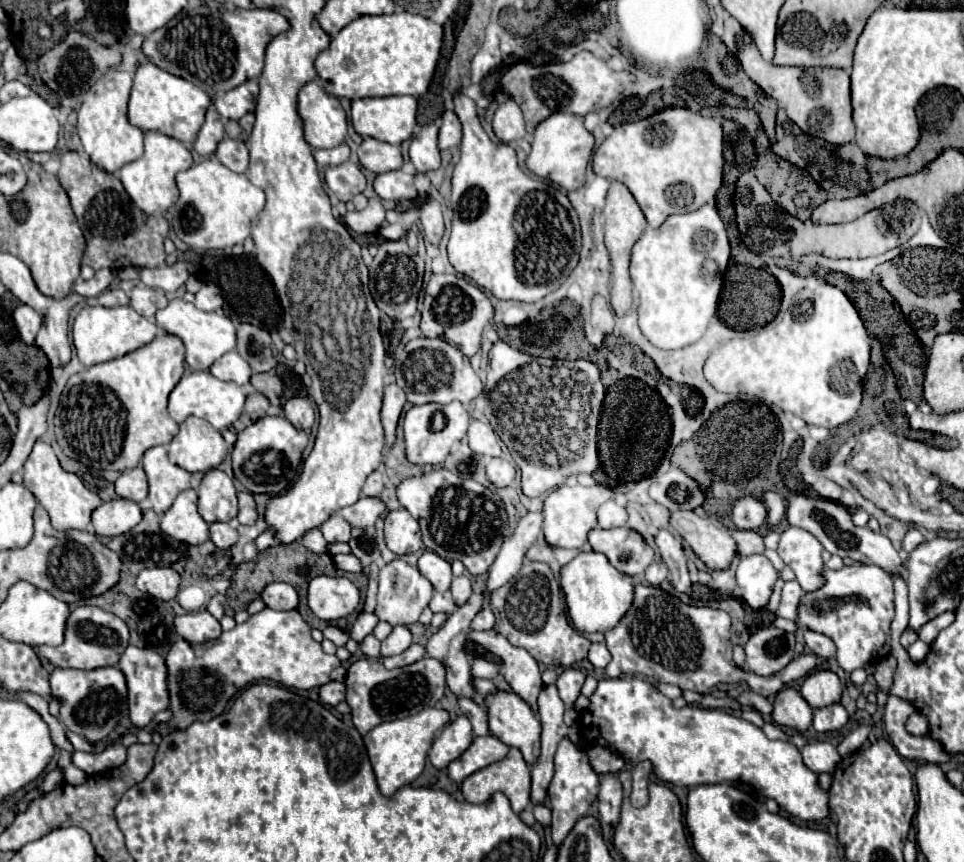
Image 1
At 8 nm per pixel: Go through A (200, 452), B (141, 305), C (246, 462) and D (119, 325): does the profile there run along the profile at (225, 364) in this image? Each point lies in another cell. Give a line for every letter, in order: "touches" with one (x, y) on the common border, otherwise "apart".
A: apart
B: apart
C: apart
D: apart

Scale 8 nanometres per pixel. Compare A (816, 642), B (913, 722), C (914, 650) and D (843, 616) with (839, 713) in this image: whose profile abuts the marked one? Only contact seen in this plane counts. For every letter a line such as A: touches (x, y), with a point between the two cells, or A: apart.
A: apart
B: apart
C: apart
D: apart

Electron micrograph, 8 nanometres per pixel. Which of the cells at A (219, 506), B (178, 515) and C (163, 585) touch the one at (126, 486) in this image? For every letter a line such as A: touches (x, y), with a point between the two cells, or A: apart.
A: apart
B: apart
C: apart

